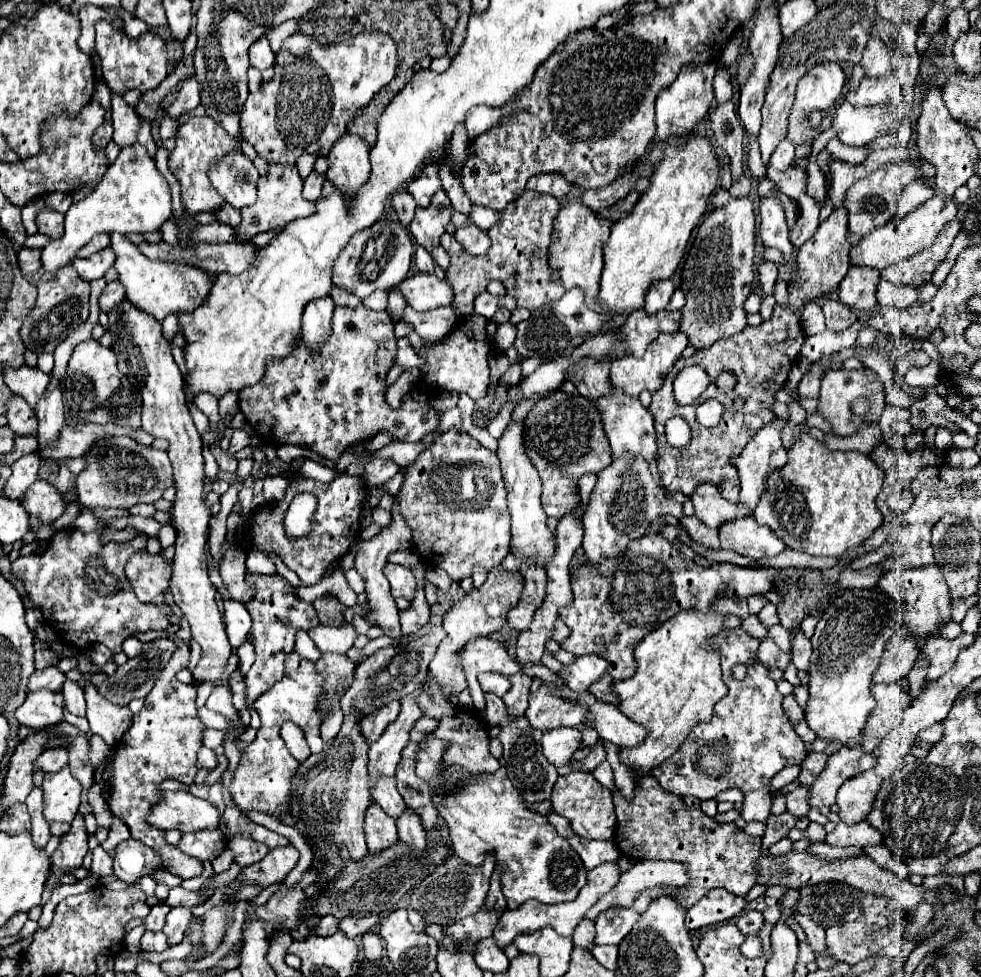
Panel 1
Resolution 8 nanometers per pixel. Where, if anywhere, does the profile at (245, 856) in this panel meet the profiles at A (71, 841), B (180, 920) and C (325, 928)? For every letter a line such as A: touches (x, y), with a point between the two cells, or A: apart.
A: apart
B: apart
C: apart

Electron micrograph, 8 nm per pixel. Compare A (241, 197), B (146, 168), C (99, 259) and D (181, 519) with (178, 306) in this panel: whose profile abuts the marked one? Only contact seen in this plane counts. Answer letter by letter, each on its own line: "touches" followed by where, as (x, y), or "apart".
A: apart
B: touches (117, 233)
C: touches (115, 255)
D: touches (143, 309)

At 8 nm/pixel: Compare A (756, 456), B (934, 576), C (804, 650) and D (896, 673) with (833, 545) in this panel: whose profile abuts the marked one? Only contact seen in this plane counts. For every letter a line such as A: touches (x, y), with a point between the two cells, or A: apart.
A: touches (768, 479)
B: apart
C: apart
D: apart

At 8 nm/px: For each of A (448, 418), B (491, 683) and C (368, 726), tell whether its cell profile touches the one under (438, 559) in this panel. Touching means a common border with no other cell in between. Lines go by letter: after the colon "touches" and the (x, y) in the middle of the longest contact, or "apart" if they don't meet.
A: touches (450, 429)
B: apart
C: apart

